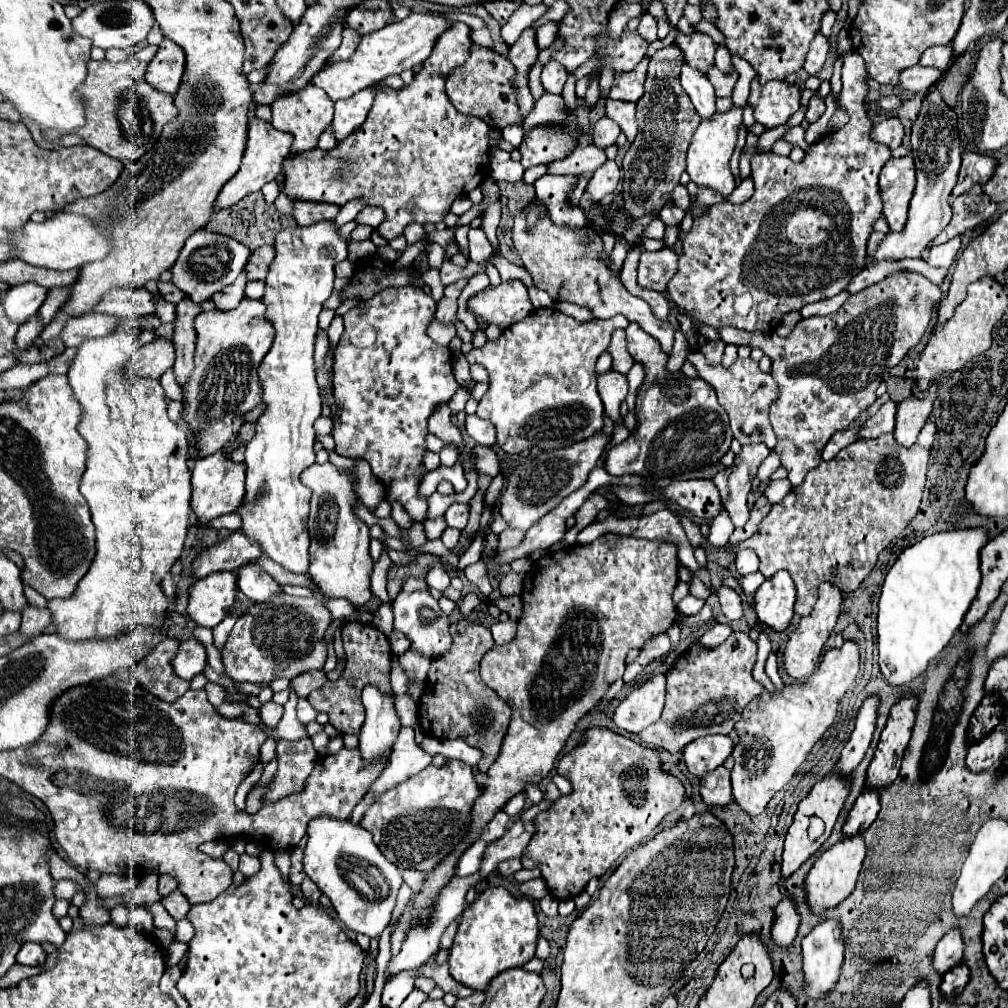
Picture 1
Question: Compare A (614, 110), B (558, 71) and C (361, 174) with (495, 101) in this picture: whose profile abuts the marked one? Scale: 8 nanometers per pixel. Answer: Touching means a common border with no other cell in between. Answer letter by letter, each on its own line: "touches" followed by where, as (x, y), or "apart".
A: apart
B: apart
C: touches (452, 102)

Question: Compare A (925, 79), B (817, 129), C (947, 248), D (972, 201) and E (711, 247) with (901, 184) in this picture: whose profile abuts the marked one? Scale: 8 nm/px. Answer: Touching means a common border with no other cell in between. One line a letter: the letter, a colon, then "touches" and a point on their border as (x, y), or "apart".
A: apart
B: apart
C: apart
D: apart
E: touches (878, 185)

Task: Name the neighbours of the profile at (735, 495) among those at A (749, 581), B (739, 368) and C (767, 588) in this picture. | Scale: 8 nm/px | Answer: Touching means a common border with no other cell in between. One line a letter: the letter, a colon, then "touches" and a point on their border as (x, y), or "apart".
A: apart
B: touches (758, 442)
C: apart

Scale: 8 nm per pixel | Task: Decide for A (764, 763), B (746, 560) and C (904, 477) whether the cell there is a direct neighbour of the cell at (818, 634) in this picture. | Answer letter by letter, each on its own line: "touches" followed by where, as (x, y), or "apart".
A: touches (810, 673)
B: apart
C: touches (817, 594)

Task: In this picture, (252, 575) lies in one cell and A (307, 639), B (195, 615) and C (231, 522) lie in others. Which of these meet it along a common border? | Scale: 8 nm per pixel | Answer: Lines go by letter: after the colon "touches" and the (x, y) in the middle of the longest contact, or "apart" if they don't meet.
A: touches (269, 598)
B: touches (236, 580)
C: apart

